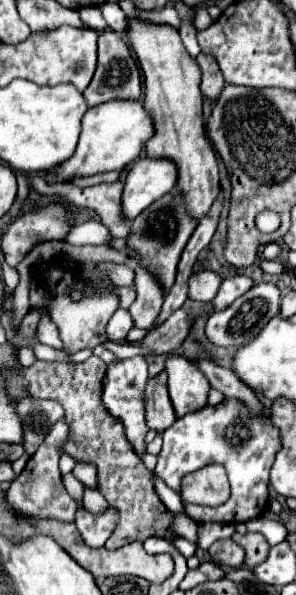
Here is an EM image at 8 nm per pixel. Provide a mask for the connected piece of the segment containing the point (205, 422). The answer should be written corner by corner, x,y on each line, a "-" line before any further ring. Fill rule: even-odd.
225,399
219,405
211,407
205,405
199,411
193,411
181,419
177,419
165,433
163,433
163,449
157,455
155,475
165,481
171,489
181,489
181,479
187,473
193,473
201,467
219,463
225,467
229,483
231,483
231,497
219,507
205,507
205,505
185,505
187,513
193,521
205,523
245,523
249,519
261,517
267,511
267,497
269,497
269,469
273,465
275,453
279,451
279,431
271,425
271,421
261,415
255,415
235,399

